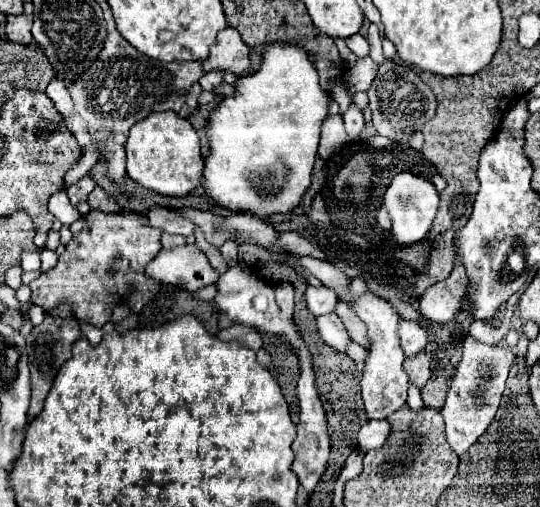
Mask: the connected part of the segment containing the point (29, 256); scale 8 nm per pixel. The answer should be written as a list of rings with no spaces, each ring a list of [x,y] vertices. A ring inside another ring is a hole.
[[[39,250],[23,254],[21,256],[21,268],[23,270],[39,270]]]

